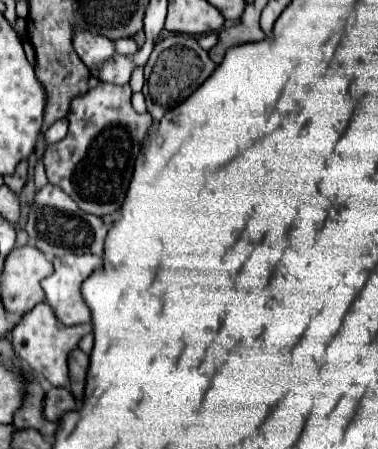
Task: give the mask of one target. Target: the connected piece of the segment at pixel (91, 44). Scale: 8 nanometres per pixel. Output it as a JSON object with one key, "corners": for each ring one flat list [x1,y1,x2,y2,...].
{"corners":[[82,28,74,30,74,50,78,52,80,60,92,68,98,66,100,62,104,62,106,58,110,58,114,54,114,46,112,40,104,38,104,36,94,36]]}

